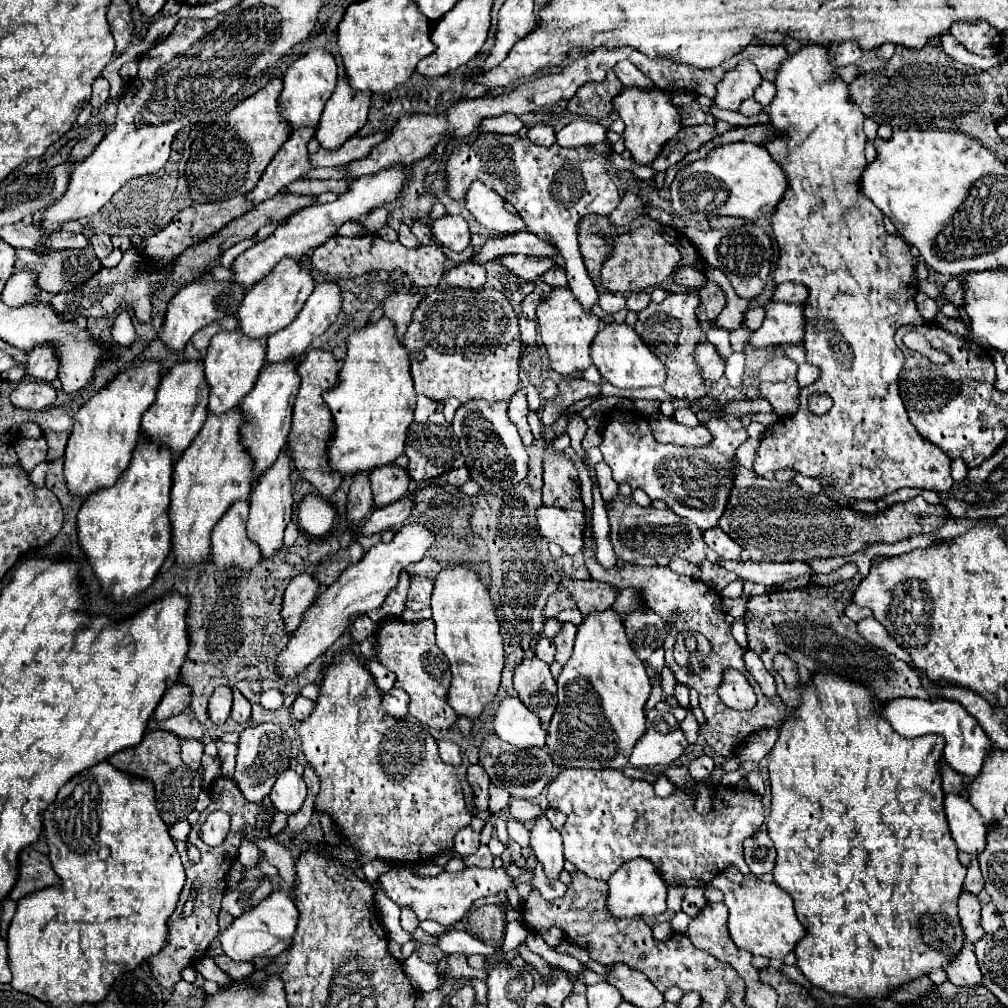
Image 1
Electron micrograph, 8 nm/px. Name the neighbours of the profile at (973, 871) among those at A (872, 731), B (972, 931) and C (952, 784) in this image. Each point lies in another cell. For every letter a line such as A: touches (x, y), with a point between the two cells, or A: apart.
A: touches (966, 869)
B: touches (970, 892)
C: apart

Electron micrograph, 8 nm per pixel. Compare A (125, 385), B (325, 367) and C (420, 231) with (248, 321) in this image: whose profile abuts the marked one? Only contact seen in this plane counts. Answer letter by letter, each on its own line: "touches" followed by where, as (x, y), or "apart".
A: apart
B: apart
C: apart

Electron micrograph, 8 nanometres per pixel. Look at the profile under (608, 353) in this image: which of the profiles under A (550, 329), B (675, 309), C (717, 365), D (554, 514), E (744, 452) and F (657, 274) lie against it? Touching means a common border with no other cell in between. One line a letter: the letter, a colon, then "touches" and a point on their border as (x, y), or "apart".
A: touches (591, 342)
B: touches (653, 353)
C: apart
D: apart
E: apart
F: apart

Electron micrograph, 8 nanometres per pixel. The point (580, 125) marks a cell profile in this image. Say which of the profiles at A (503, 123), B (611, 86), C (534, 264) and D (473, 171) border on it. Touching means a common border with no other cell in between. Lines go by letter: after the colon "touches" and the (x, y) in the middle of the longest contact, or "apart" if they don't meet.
A: apart
B: touches (589, 118)
C: apart
D: touches (579, 146)

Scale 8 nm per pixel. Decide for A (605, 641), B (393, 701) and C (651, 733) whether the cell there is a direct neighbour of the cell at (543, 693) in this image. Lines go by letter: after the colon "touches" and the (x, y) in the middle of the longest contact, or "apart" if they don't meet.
A: touches (556, 703)
B: apart
C: apart

